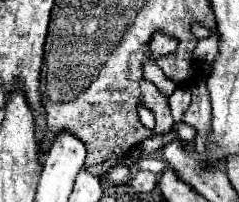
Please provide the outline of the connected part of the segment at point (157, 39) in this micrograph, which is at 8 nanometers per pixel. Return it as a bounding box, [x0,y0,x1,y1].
[151,33,177,57]

